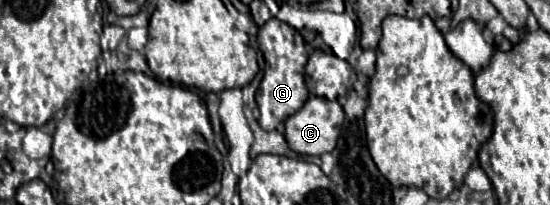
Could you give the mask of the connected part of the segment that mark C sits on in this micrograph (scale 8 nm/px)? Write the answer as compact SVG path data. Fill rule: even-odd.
M310 97L300 111L296 111L286 119L284 137L288 141L288 147L300 155L322 155L336 147L342 123L344 123L344 109L340 107L338 101L329 101L324 97Z

